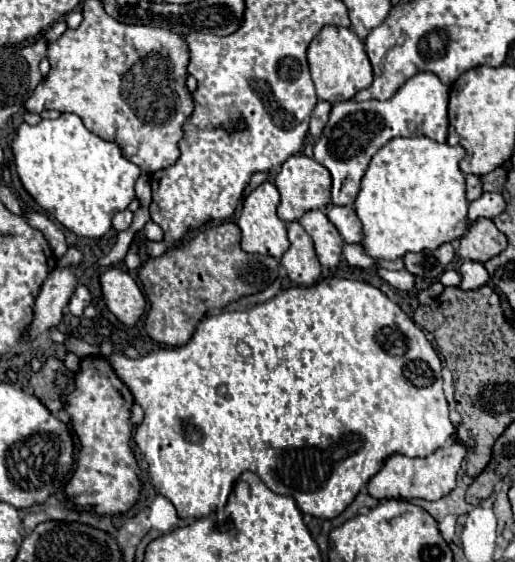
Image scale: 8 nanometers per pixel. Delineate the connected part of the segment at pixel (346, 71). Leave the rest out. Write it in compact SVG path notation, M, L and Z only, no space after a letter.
M335 25L323 27L321 33L311 41L307 57L319 101L327 101L333 105L339 101L353 99L357 91L373 83L373 71L363 41L349 27L335 27Z

